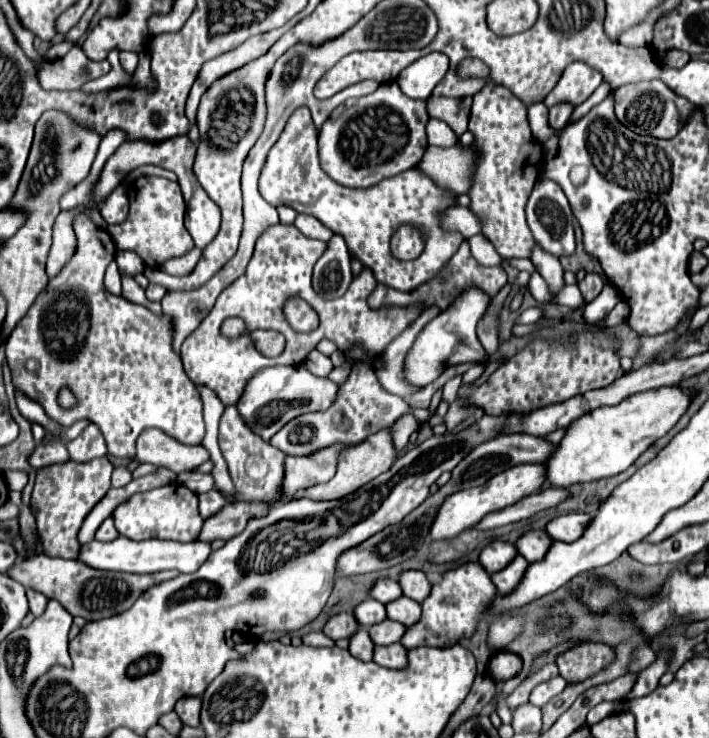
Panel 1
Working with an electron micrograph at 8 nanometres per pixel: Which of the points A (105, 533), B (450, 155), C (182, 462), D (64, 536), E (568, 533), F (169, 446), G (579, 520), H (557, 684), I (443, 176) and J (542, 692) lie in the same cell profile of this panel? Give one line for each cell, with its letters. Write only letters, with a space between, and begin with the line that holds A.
A
B I
C F
D
E G
H J

